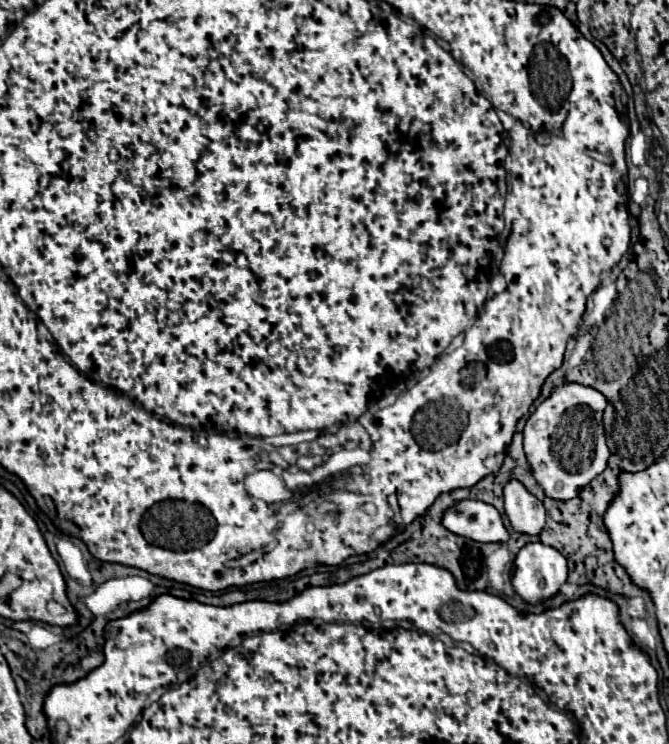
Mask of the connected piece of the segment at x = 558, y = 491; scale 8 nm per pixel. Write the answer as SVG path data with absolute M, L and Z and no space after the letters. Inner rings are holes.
M562 383L554 387L552 395L528 417L524 427L524 451L532 465L532 475L548 497L560 501L572 499L606 469L610 457L602 427L606 403L604 395L594 387Z

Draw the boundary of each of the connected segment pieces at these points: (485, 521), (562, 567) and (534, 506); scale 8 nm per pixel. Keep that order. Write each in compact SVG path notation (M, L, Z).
M464 499L448 507L448 511L444 511L442 515L442 525L450 533L456 533L480 543L508 541L508 531L496 507L476 499Z
M540 541L520 549L512 567L514 591L528 603L554 597L566 581L566 557Z
M518 479L504 485L504 511L518 533L538 535L544 527L544 505Z

